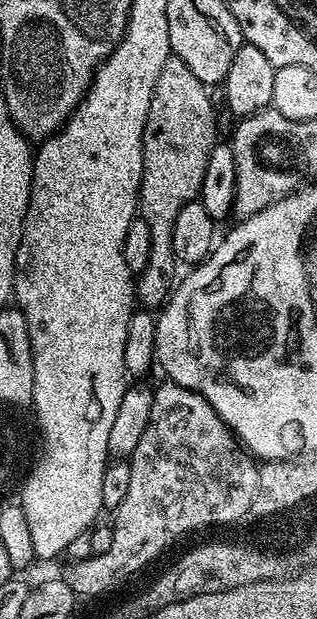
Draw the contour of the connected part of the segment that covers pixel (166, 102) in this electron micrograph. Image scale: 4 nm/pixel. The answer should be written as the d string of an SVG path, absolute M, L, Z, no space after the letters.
M174 54L161 66L161 75L157 77L157 86L153 86L153 98L149 102L149 114L143 131L143 177L139 191L138 215L149 222L149 236L153 238L153 246L149 246L149 263L143 272L138 273L135 284L135 295L144 309L155 310L167 303L168 296L176 283L175 264L177 257L173 246L173 230L177 222L177 214L198 197L201 181L205 179L205 162L209 162L209 154L215 149L215 108L211 105L208 85L203 84Z

